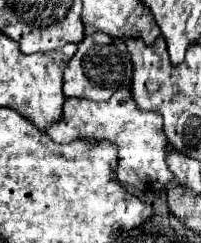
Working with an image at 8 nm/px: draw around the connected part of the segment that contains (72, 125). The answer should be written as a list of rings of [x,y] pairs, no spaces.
[[[120,88],[106,102],[94,102],[86,98],[66,98],[60,120],[48,124],[44,132],[58,144],[72,142],[74,138],[88,138],[88,140],[104,138],[120,146],[118,178],[122,186],[134,186],[144,192],[158,192],[172,180],[172,174],[164,162],[164,146],[168,144],[168,140],[162,130],[162,114],[152,110],[138,110],[138,104],[134,102],[134,96],[128,88]]]

